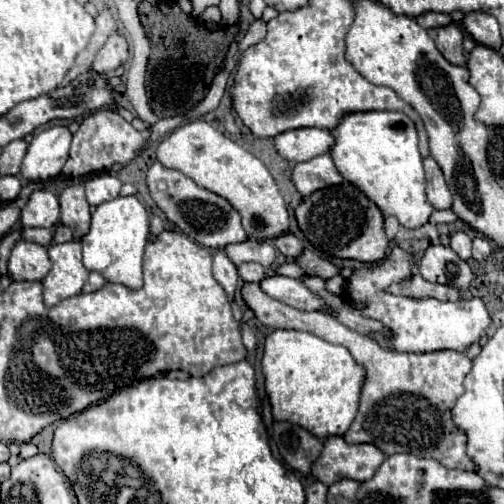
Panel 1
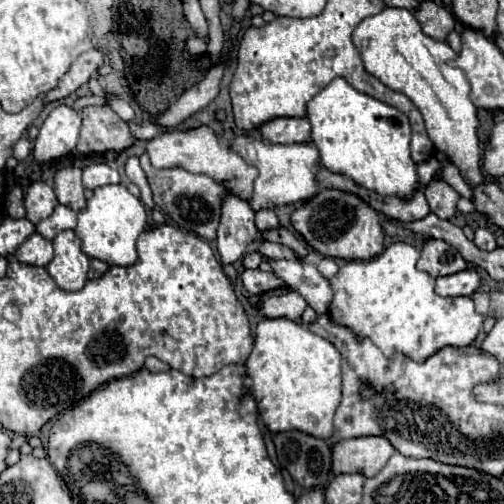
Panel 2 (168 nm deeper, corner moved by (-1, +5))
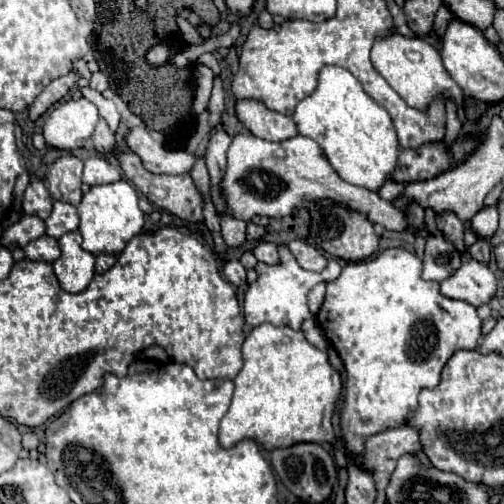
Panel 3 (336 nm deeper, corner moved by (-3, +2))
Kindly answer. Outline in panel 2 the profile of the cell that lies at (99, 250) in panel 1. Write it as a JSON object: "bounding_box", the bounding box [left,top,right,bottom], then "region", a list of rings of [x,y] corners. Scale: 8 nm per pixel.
{"bounding_box":[76,185,146,265],"region":[[[102,185],[96,187],[86,207],[78,211],[76,235],[82,239],[82,251],[90,259],[106,261],[108,265],[130,265],[136,259],[136,239],[146,227],[146,209],[140,199],[136,199],[126,185]]]}

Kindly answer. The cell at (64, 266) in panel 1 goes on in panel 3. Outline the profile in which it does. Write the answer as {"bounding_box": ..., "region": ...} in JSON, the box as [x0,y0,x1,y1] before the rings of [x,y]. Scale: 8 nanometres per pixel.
{"bounding_box":[52,232,94,292],"region":[[[68,232],[60,240],[62,256],[52,264],[60,286],[66,292],[82,292],[94,278],[94,256],[82,250],[82,236],[78,232]]]}

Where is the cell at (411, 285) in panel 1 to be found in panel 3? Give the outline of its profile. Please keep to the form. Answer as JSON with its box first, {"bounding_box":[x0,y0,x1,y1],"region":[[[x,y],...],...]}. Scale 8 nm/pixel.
{"bounding_box":[440,258,496,306],"region":[[[466,258],[464,264],[440,284],[440,292],[446,298],[464,300],[472,306],[480,306],[494,296],[496,278],[486,264]]]}

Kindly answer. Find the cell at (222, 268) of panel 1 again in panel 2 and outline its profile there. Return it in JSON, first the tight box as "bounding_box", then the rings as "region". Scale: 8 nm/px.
{"bounding_box":[218,193,258,265],"region":[[[226,193],[222,199],[222,213],[220,213],[220,225],[218,225],[218,253],[224,265],[234,263],[246,253],[246,247],[256,239],[258,229],[254,225],[254,211],[250,205],[232,195]]]}

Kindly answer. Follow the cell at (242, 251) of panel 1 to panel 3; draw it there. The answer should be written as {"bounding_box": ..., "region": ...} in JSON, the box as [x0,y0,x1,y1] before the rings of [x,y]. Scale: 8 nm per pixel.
{"bounding_box":[286,240,328,272],"region":[[[292,240],[292,242],[288,242],[286,246],[288,246],[288,250],[292,250],[296,262],[300,262],[300,266],[302,266],[304,270],[310,270],[310,272],[322,272],[322,270],[324,270],[324,266],[326,266],[328,260],[326,260],[326,256],[324,256],[318,248],[314,248],[312,244],[302,242],[302,240]]]}

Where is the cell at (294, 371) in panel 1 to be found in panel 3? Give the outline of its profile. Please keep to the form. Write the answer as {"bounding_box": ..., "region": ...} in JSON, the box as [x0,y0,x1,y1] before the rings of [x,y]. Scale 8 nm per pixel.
{"bounding_box":[220,322,342,450],"region":[[[268,322],[256,326],[250,332],[250,336],[242,346],[242,352],[244,352],[244,366],[234,380],[236,388],[232,404],[220,422],[220,444],[224,448],[230,448],[242,438],[252,438],[266,450],[286,448],[296,442],[316,442],[316,444],[324,442],[336,446],[332,430],[332,412],[340,396],[342,384],[338,370],[328,360],[328,354],[312,346],[300,330],[292,330],[288,326],[272,326]]]}

